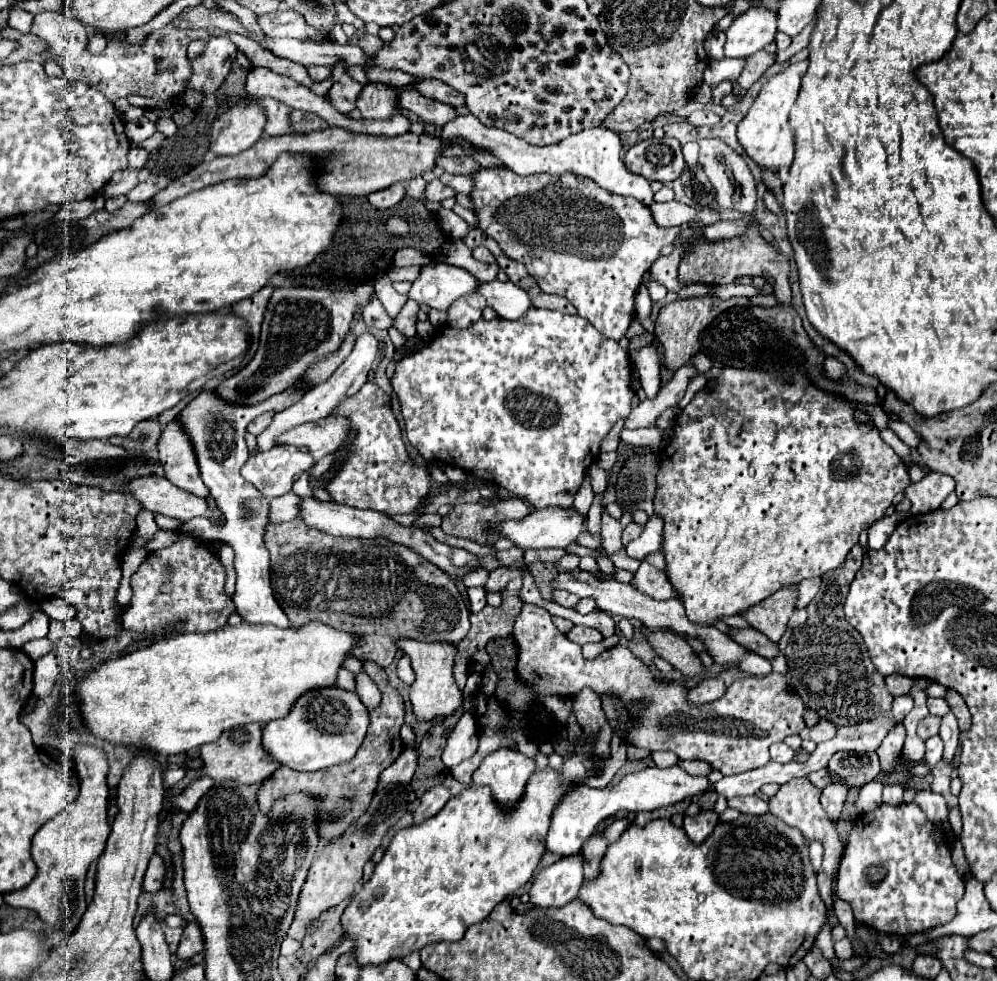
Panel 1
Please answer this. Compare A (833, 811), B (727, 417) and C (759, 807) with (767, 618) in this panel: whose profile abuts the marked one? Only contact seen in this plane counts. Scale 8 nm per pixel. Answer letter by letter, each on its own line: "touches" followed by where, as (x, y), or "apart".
A: apart
B: touches (767, 597)
C: apart

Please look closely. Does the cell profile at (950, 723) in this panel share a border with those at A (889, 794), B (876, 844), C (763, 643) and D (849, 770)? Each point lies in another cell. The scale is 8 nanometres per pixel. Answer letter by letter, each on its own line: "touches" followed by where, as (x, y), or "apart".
A: apart
B: apart
C: apart
D: apart

